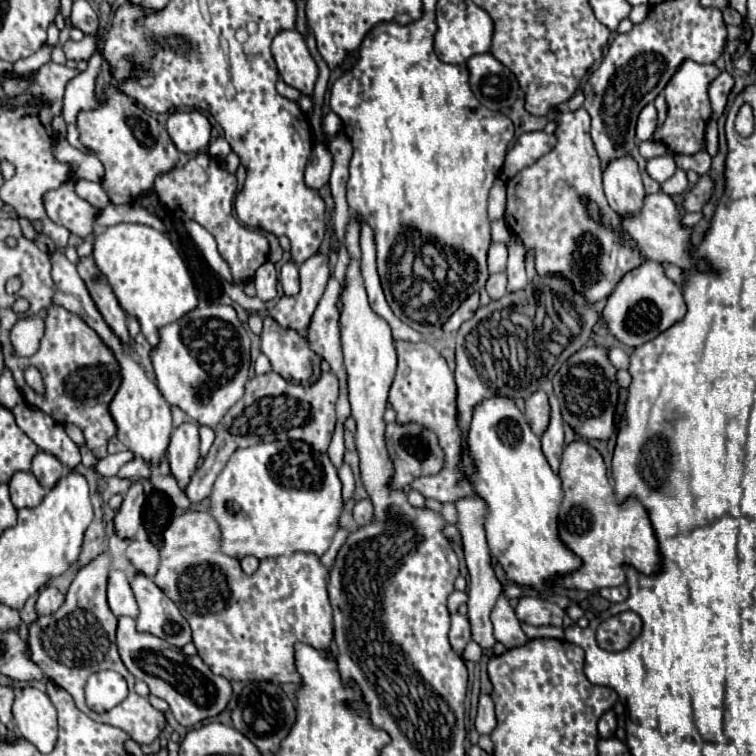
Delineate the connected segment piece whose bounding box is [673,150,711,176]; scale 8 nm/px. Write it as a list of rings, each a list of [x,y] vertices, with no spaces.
[[[703,150],[699,154],[693,154],[693,156],[673,156],[675,158],[675,164],[683,170],[693,170],[697,172],[699,176],[707,174],[709,168],[711,168],[711,156]]]

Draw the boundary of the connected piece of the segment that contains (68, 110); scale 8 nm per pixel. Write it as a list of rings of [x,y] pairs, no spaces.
[[[95,50],[93,56],[89,58],[87,70],[67,84],[63,98],[63,118],[67,124],[77,122],[77,112],[85,108],[97,108],[99,98],[95,96],[95,78],[101,72],[101,64],[103,56],[99,50]]]

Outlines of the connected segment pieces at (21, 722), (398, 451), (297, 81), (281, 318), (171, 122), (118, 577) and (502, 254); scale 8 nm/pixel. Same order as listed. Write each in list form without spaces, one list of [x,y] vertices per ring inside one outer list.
[[[25,686],[13,702],[13,718],[19,734],[39,752],[49,754],[55,748],[57,712],[45,692]]]
[[[391,422],[391,424],[387,424],[385,438],[387,438],[389,456],[391,456],[393,464],[395,464],[395,476],[393,476],[391,486],[405,488],[407,482],[413,482],[419,476],[437,474],[445,466],[445,452],[441,448],[439,440],[437,440],[437,434],[429,432],[421,424],[397,424],[397,422]]]
[[[297,30],[279,32],[271,44],[279,76],[301,94],[313,94],[319,66],[307,48],[307,36]]]
[[[317,252],[305,260],[299,268],[301,272],[301,290],[295,296],[281,296],[279,302],[269,310],[269,316],[275,318],[281,326],[293,330],[305,330],[309,320],[319,304],[321,294],[325,292],[327,280],[331,278],[329,256]]]
[[[175,112],[169,116],[165,126],[179,152],[199,154],[207,150],[211,138],[211,124],[201,112]]]
[[[113,570],[109,574],[107,584],[107,602],[115,616],[131,616],[137,618],[137,602],[129,586],[129,578],[125,572]]]
[[[493,242],[487,254],[488,271],[503,272],[507,264],[507,246],[501,242]]]

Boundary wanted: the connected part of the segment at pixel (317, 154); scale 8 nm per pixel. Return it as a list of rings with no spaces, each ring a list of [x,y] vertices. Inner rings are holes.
[[[317,142],[313,146],[313,154],[311,154],[311,160],[309,160],[307,170],[305,170],[305,184],[309,188],[319,190],[323,184],[329,182],[331,166],[333,166],[333,156],[331,156],[329,148],[325,144]]]

